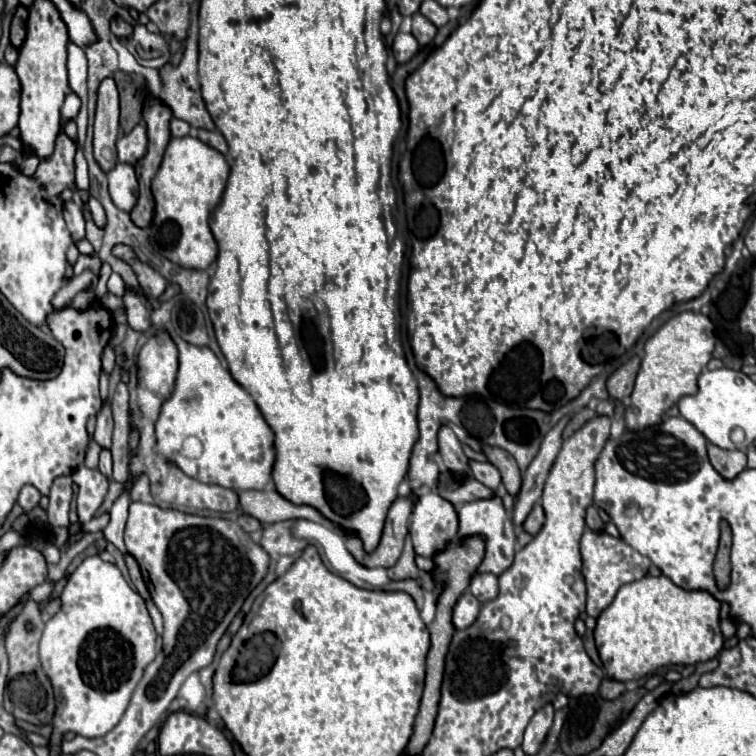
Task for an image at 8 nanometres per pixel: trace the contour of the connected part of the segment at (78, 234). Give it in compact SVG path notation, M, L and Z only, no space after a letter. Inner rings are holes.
M73 200L71 202L65 202L63 216L65 216L67 228L69 228L71 236L73 236L73 240L81 240L85 236L85 220L83 220L81 208Z

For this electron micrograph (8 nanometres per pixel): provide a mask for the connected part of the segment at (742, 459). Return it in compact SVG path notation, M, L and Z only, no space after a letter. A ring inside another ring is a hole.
M709 444L709 460L723 478L735 478L747 466L747 456L743 450L721 450Z

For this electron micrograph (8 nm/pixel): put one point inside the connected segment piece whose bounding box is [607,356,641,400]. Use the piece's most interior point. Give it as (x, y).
(620, 385)

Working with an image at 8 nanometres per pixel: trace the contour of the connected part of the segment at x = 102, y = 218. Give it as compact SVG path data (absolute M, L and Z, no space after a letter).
M90 196L88 208L96 225L100 228L104 228L106 225L106 214L101 203L96 198Z

